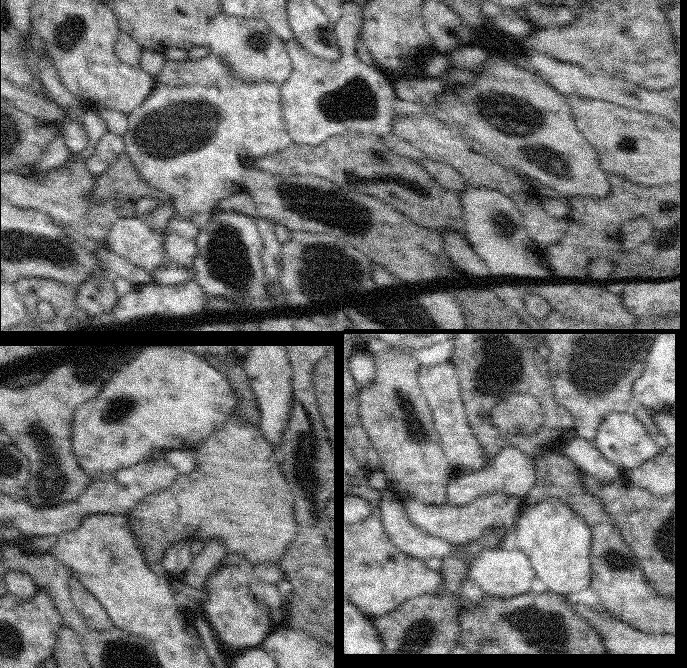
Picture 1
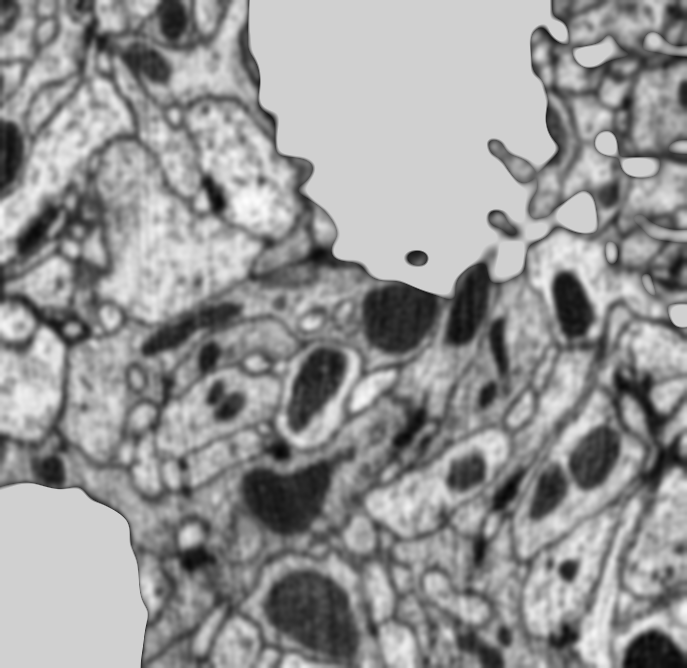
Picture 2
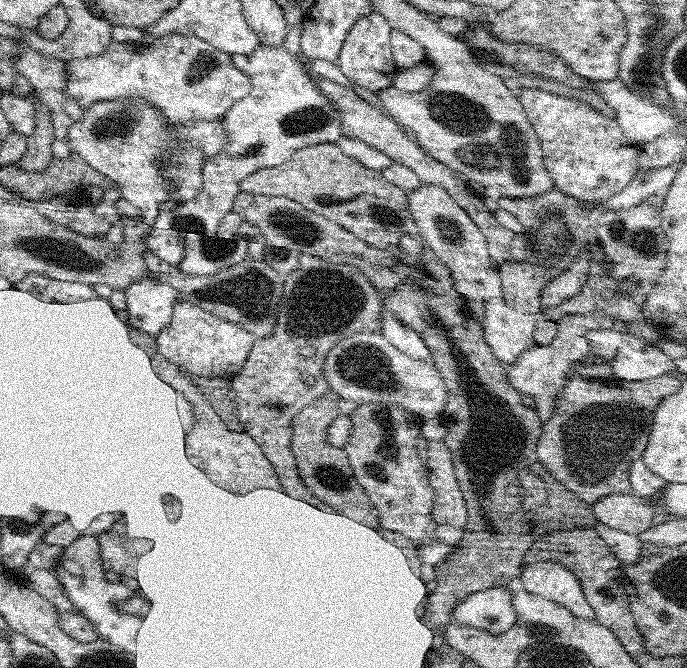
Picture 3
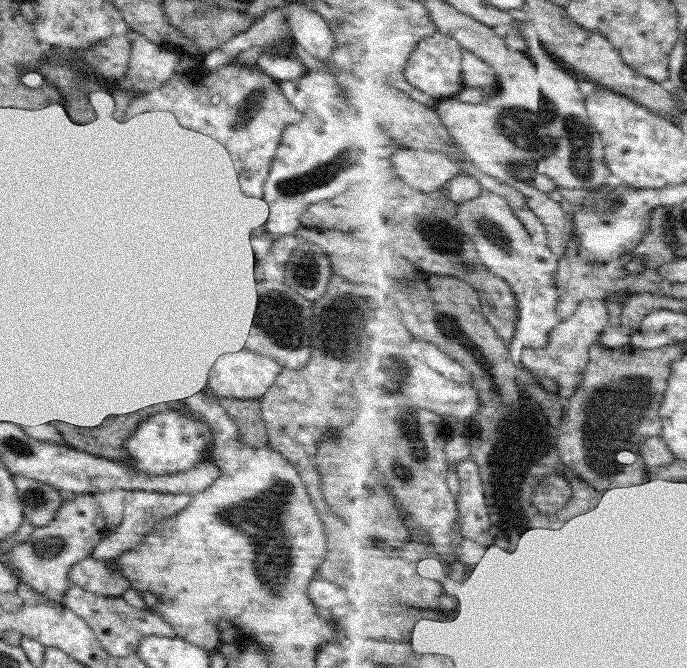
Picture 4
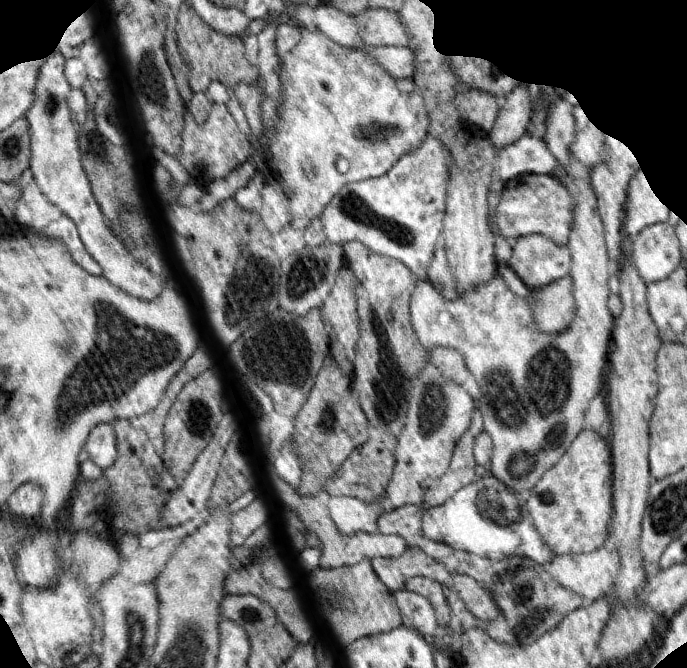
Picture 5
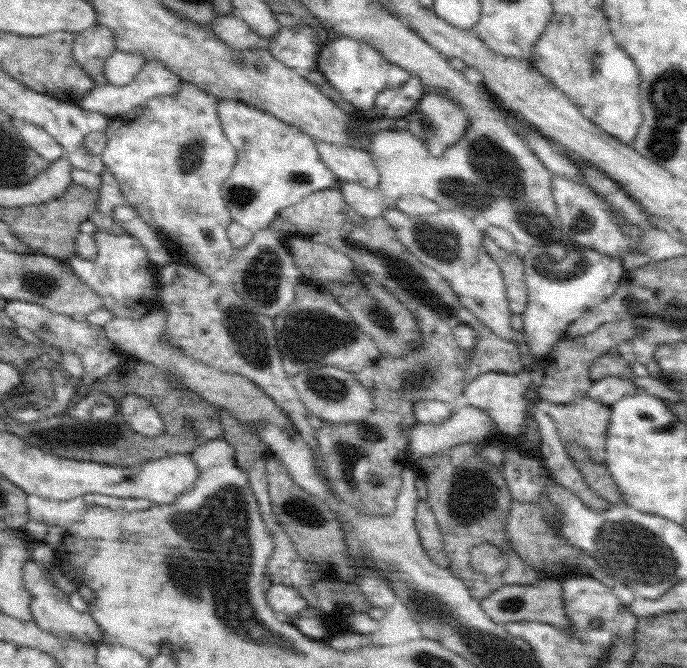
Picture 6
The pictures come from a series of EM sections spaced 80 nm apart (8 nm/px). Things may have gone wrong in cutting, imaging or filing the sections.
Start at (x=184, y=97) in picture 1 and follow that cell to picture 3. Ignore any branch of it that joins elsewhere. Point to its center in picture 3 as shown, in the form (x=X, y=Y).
(x=127, y=141)

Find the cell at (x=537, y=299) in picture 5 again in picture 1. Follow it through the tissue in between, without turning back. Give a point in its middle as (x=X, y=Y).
(x=448, y=31)

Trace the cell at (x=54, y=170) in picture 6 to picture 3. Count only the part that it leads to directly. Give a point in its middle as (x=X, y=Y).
(x=15, y=147)

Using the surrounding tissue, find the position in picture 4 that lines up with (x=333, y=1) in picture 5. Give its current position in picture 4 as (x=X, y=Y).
(x=115, y=86)

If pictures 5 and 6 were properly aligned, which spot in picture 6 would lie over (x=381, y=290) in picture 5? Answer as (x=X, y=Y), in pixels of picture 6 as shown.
(x=326, y=221)

